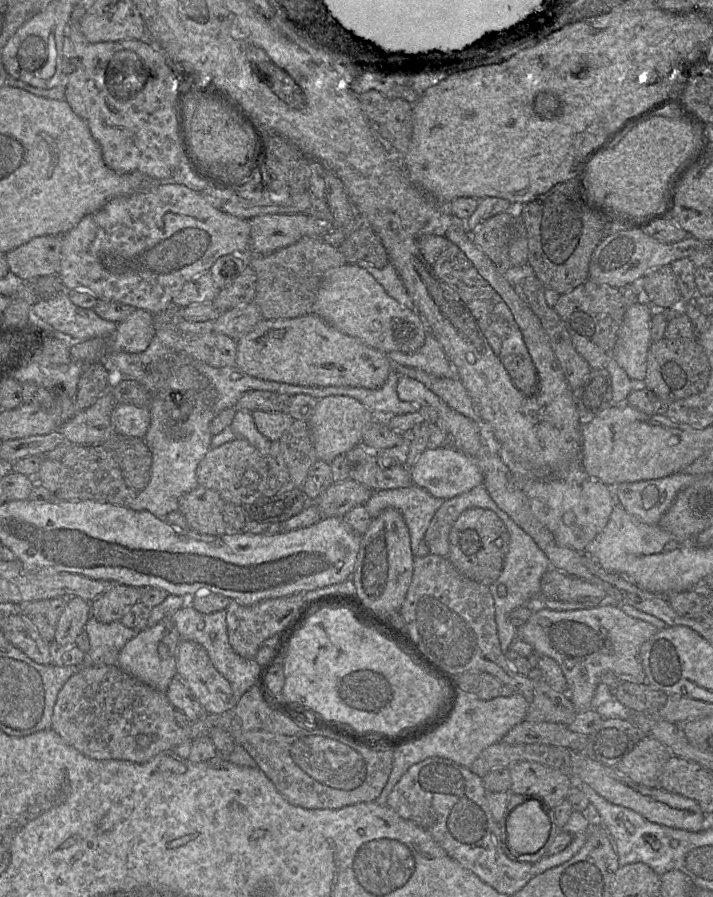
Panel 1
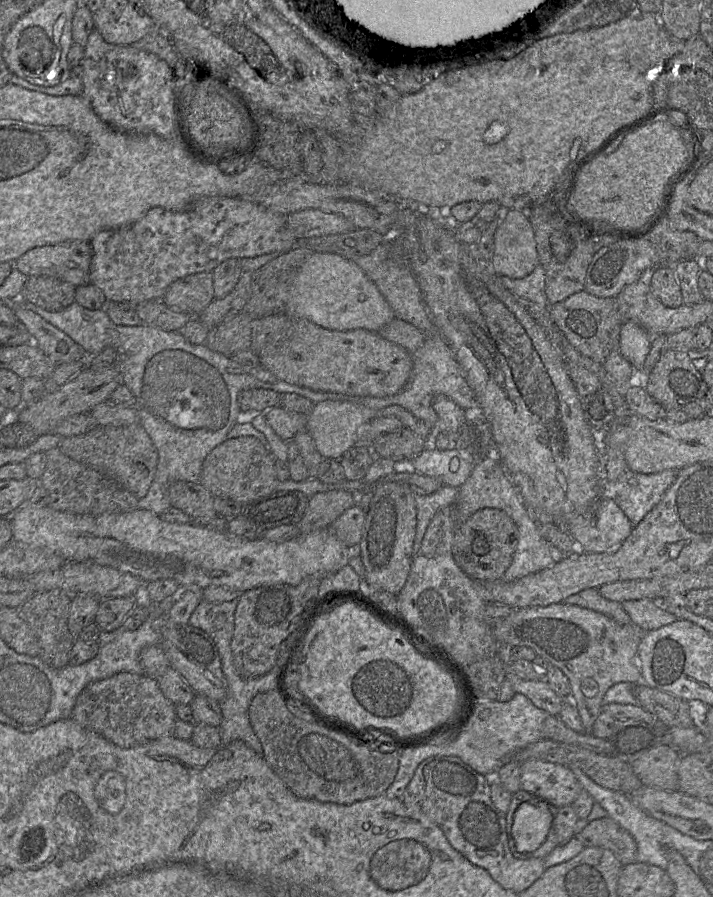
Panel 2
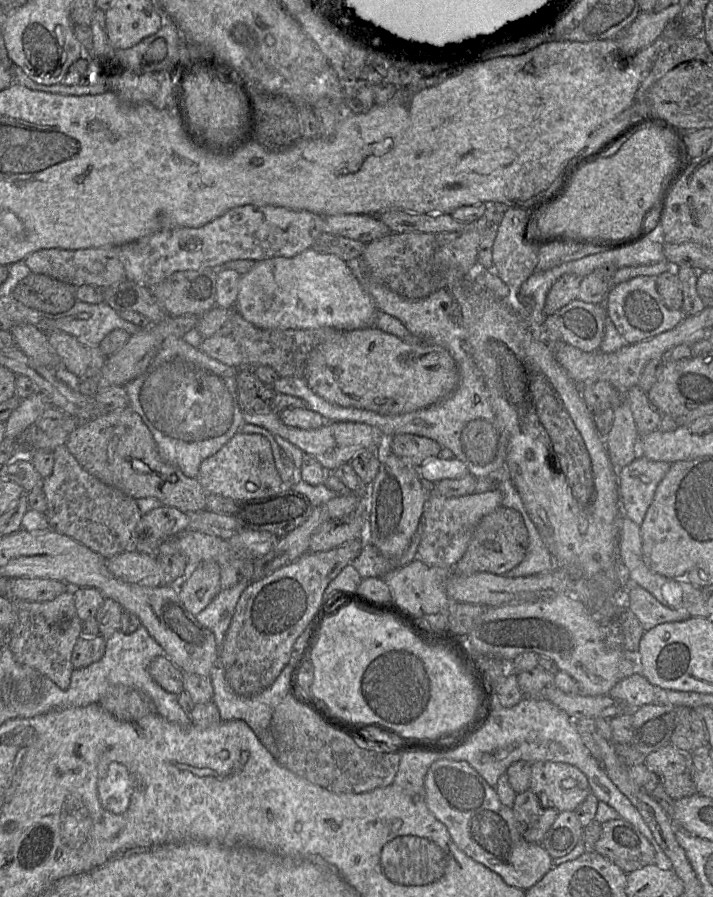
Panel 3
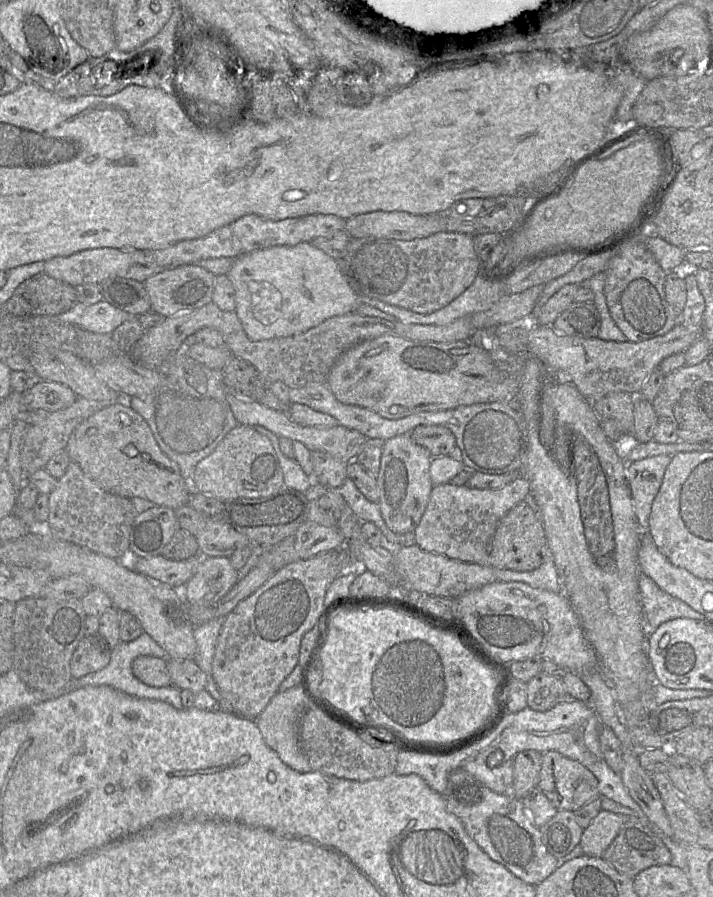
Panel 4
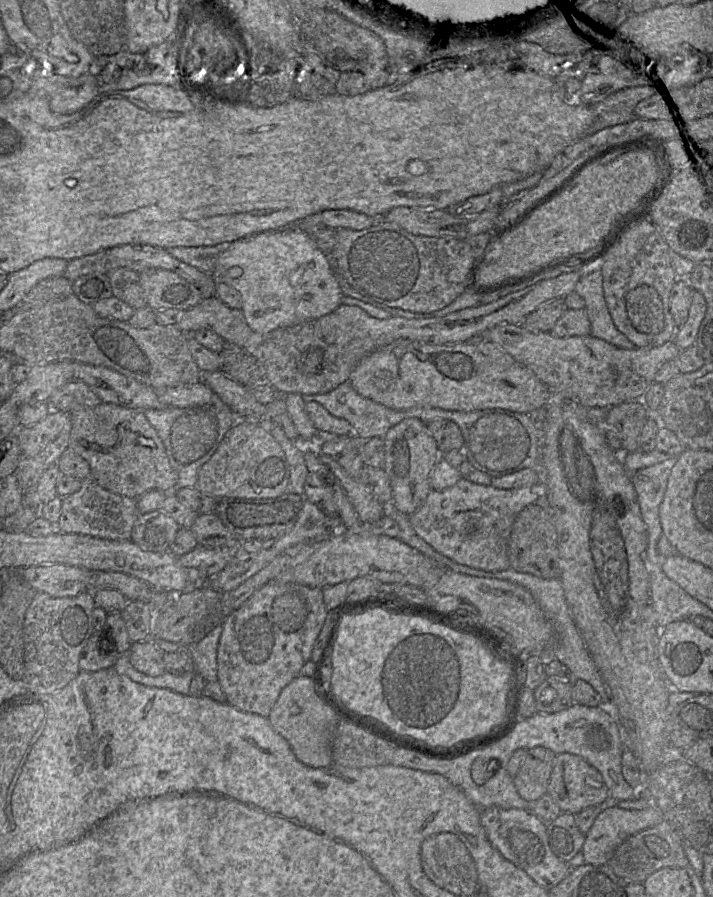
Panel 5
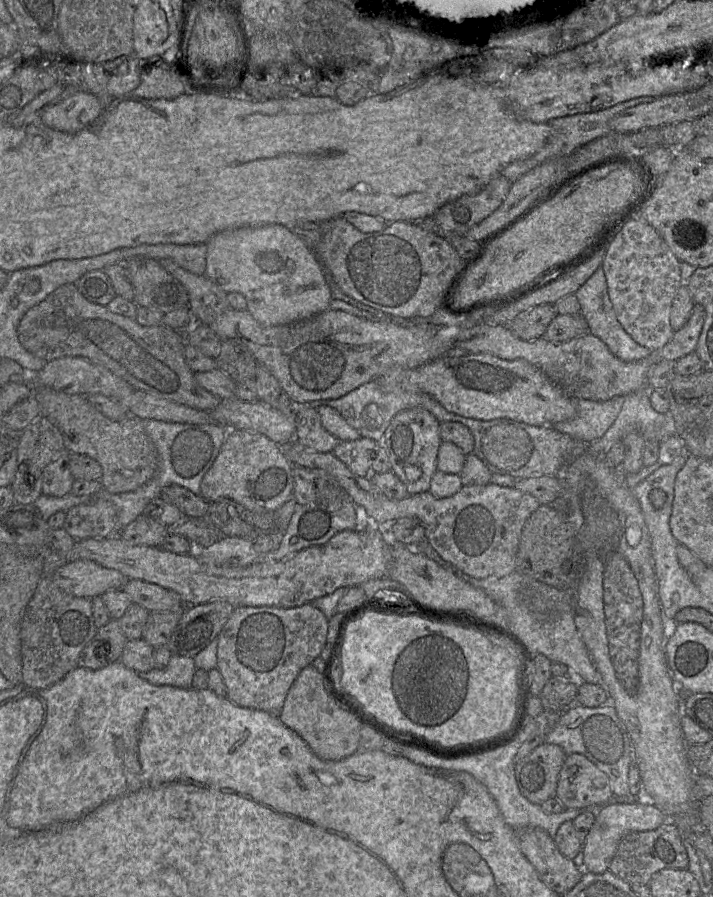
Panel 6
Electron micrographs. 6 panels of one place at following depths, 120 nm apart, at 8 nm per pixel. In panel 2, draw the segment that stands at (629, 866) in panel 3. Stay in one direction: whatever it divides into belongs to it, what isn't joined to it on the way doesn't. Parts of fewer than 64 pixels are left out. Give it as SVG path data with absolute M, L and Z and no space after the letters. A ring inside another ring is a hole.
M610 817L588 822L584 829L574 837L579 839L584 847L611 850L623 866L635 862L637 855L635 839Z

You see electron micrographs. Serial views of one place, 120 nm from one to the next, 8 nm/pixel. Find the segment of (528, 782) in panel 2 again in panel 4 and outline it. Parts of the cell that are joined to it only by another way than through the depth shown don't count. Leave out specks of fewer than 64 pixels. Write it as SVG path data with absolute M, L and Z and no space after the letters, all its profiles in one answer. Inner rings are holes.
M556 751L542 753L537 788L558 810L575 812L600 796L595 775Z

